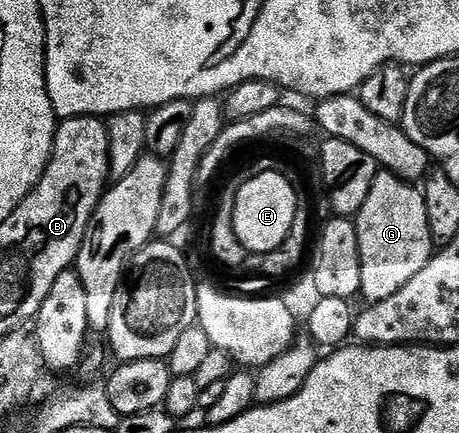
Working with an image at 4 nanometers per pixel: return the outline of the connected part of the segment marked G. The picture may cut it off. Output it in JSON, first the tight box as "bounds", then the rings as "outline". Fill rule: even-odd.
{"bounds":[355,171,435,303],"outline":[[[390,171],[378,172],[371,195],[363,203],[355,218],[361,235],[365,262],[365,278],[360,296],[372,303],[395,295],[404,285],[411,283],[435,252],[435,238],[428,219],[424,192],[416,184]]]}

